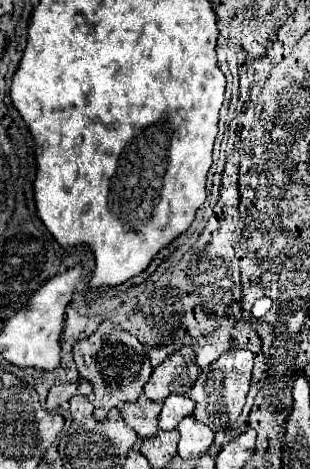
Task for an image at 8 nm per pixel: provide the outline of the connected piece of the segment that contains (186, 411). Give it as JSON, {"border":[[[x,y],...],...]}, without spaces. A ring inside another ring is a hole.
{"border":[[[169,395],[163,401],[163,411],[159,415],[159,427],[163,431],[171,431],[177,429],[177,423],[189,415],[193,415],[195,403],[185,397],[185,395]]]}

